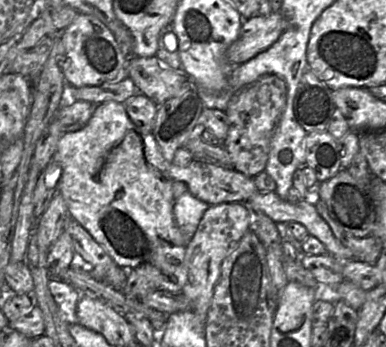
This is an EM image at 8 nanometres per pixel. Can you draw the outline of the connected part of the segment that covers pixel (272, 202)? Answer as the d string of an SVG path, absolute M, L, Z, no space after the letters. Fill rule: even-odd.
M275 192L254 194L245 203L253 212L267 215L275 223L298 222L302 224L310 235L316 237L326 247L327 253L340 261L354 259L352 250L345 247L332 233L329 225L319 215L314 199L303 199L290 203L281 199Z

